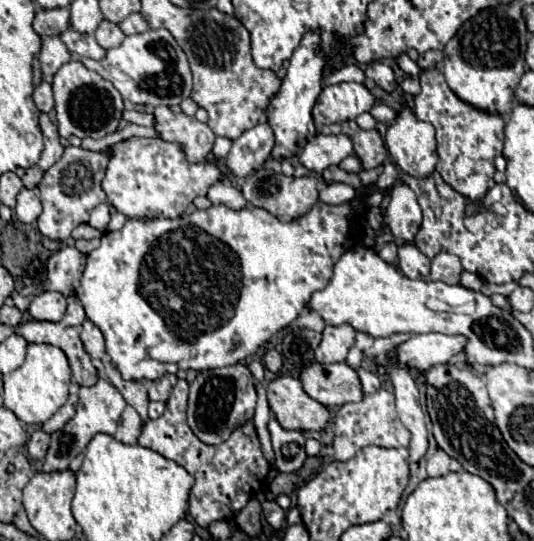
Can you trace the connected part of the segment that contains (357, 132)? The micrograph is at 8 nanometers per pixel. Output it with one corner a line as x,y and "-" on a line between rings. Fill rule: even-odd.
344,121
344,123
322,127
320,131
324,135
338,135
338,133
350,135
352,141
354,141
354,151
356,151
358,159
362,161
362,169
380,167
386,161
386,157
388,157
384,141
382,141
380,133
376,129
364,131
354,121

